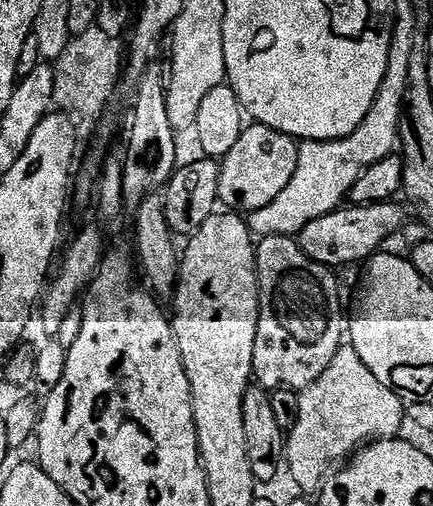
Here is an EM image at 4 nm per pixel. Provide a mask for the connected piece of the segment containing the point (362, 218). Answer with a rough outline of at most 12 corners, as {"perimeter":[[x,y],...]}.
{"perimeter":[[397,201],[345,205],[302,229],[330,269],[364,264],[405,223]]}

